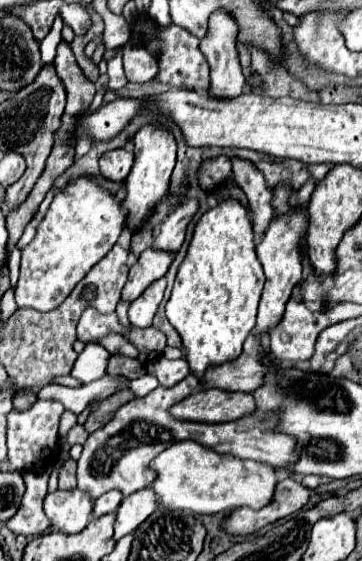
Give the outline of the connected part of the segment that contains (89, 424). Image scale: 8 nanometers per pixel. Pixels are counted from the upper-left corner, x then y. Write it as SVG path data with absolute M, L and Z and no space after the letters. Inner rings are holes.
M125 388L125 390L117 392L117 394L113 394L111 398L103 400L103 402L99 404L99 408L97 408L93 414L89 414L89 418L87 418L87 422L85 422L85 430L87 430L87 432L99 430L99 426L105 426L109 420L113 420L115 412L121 408L121 404L127 404L127 402L131 402L133 398L135 398L133 392L131 392L129 388Z

